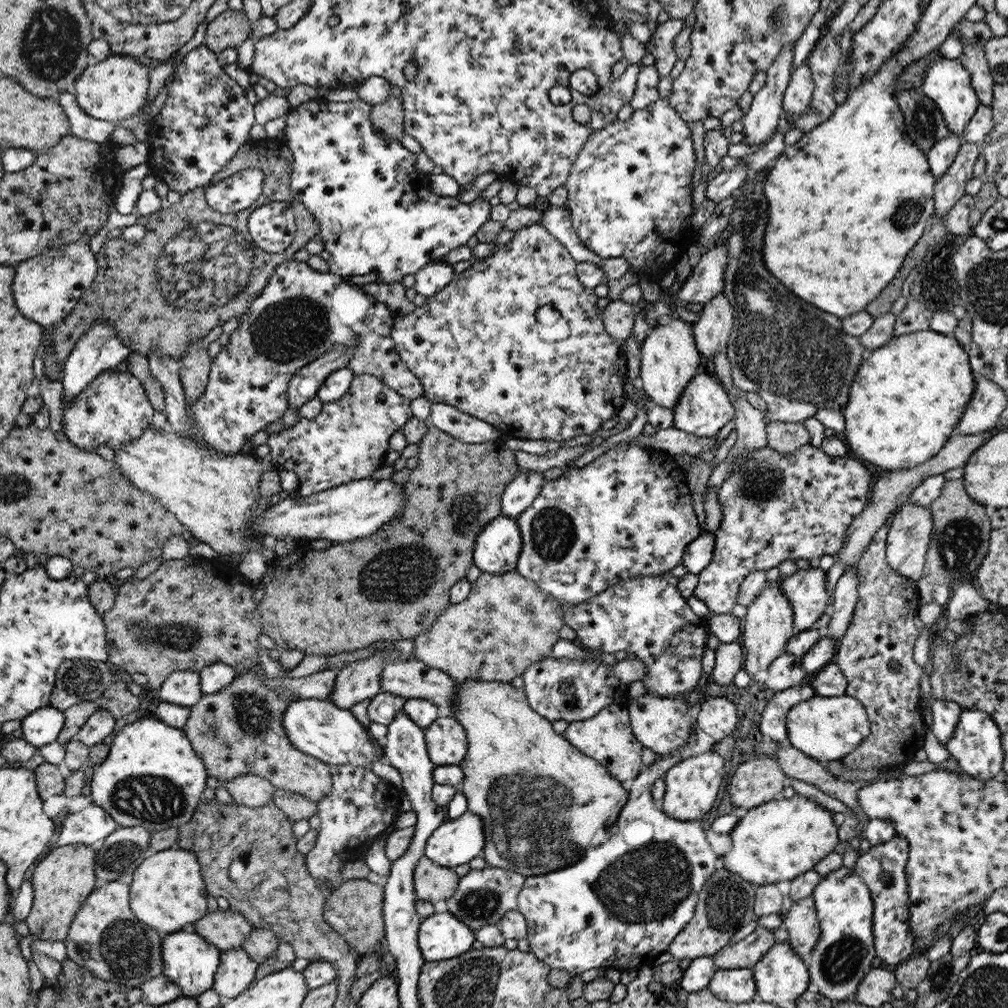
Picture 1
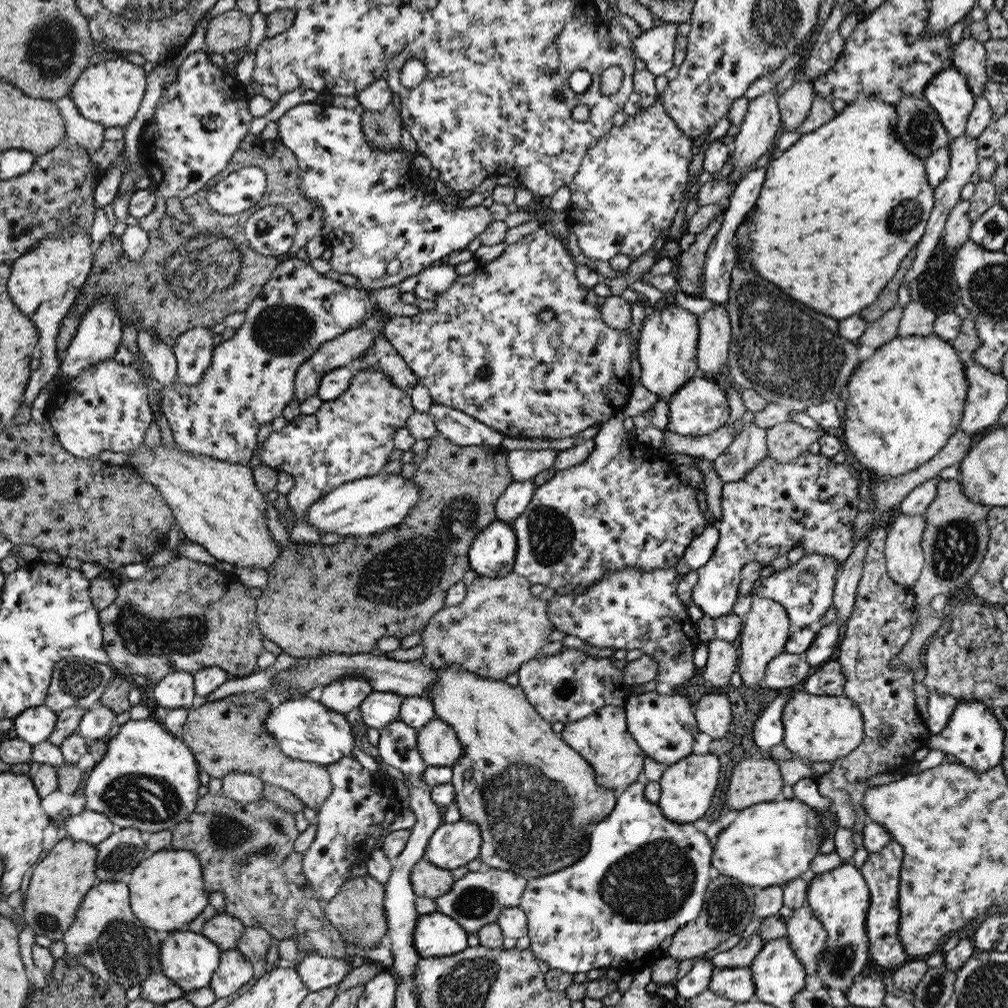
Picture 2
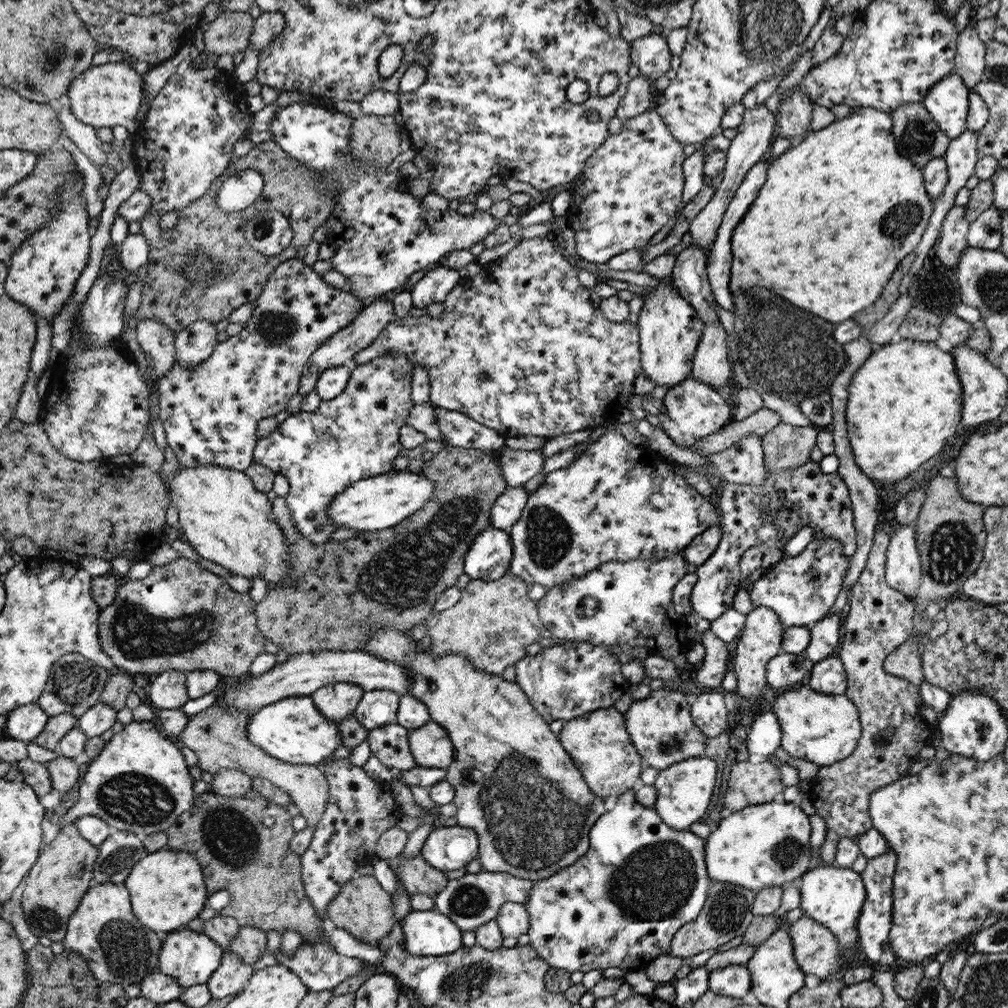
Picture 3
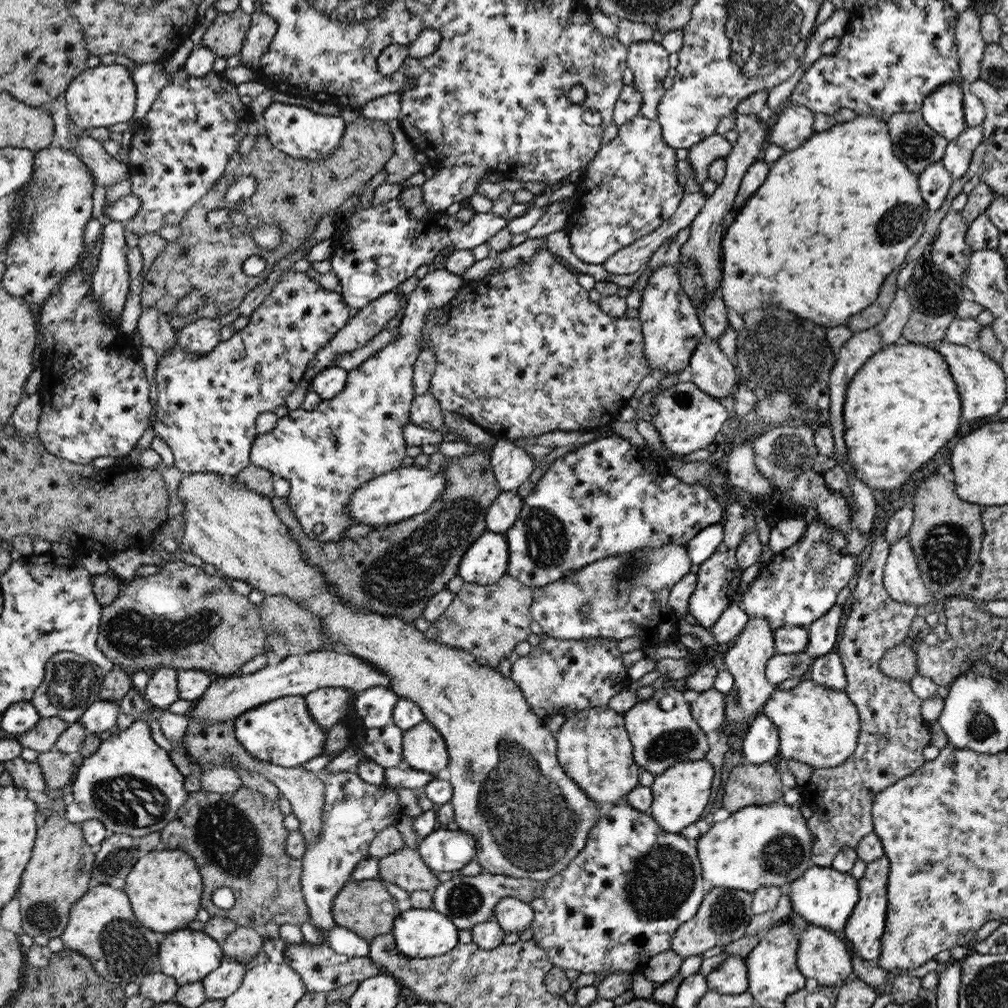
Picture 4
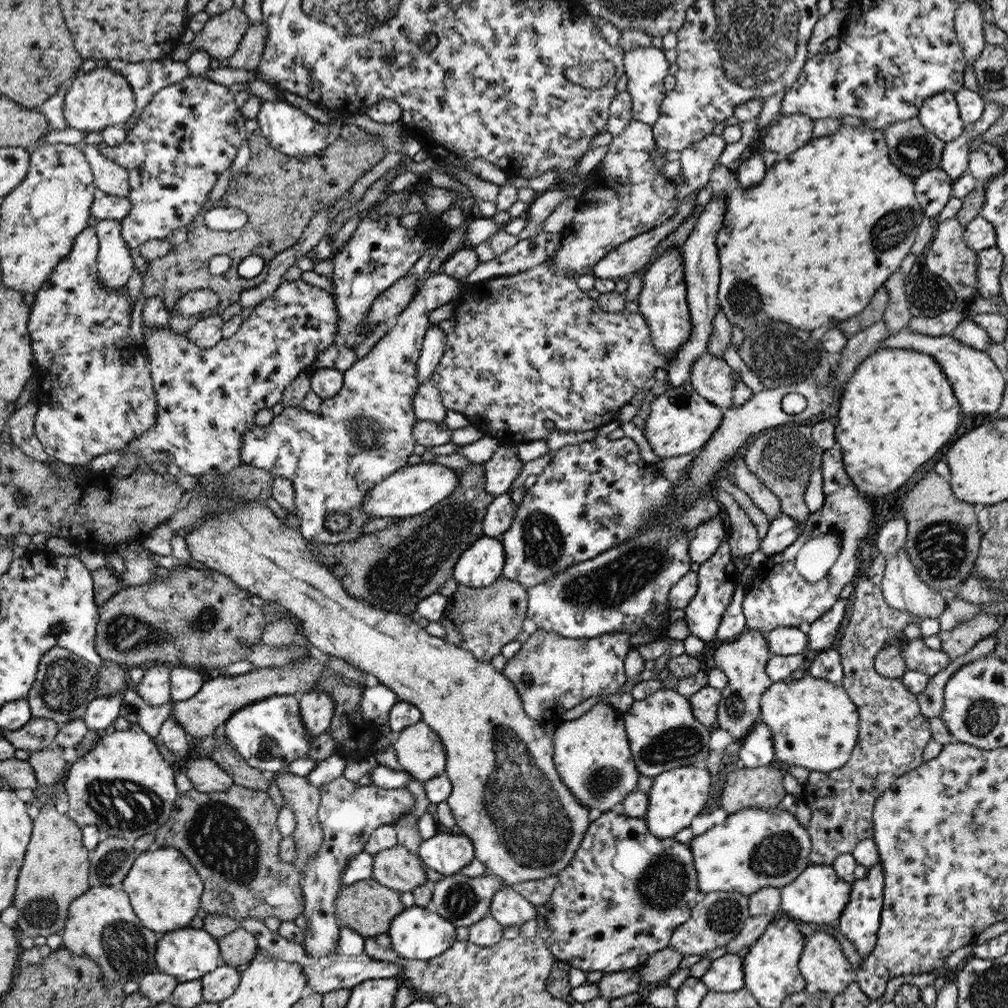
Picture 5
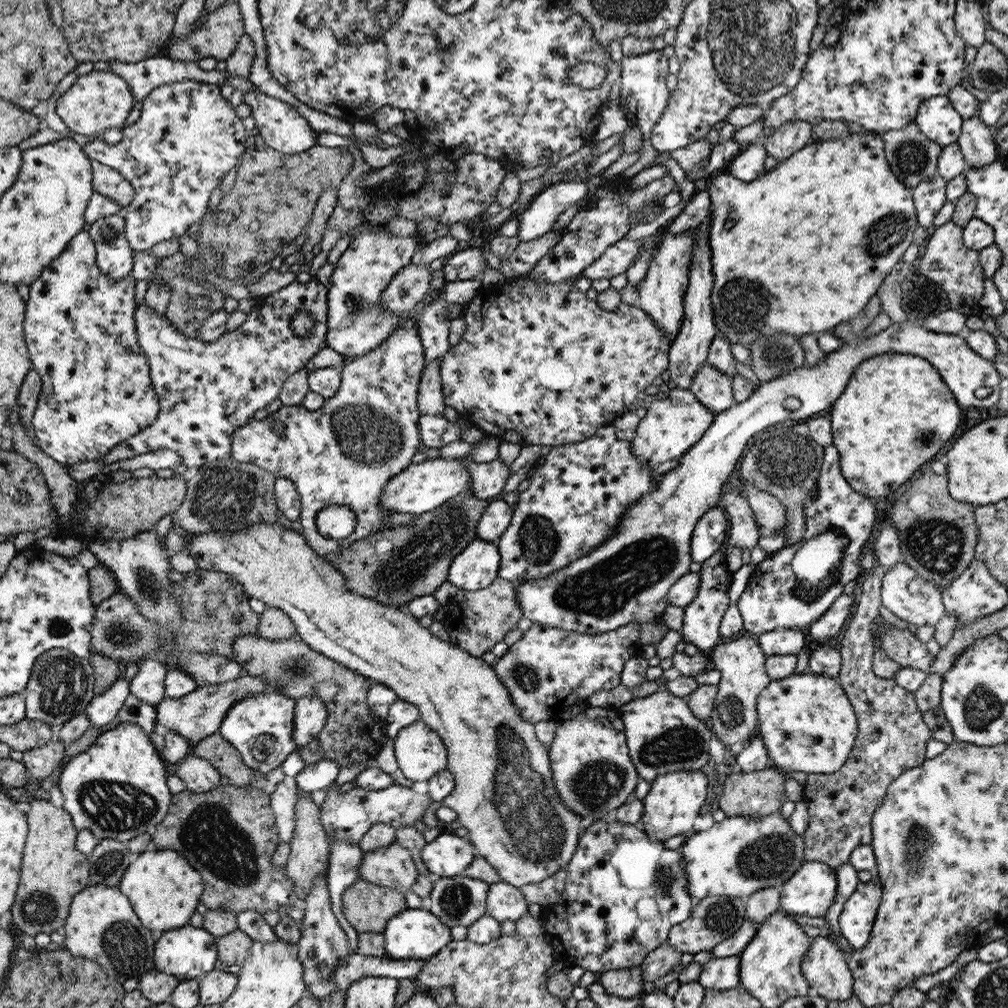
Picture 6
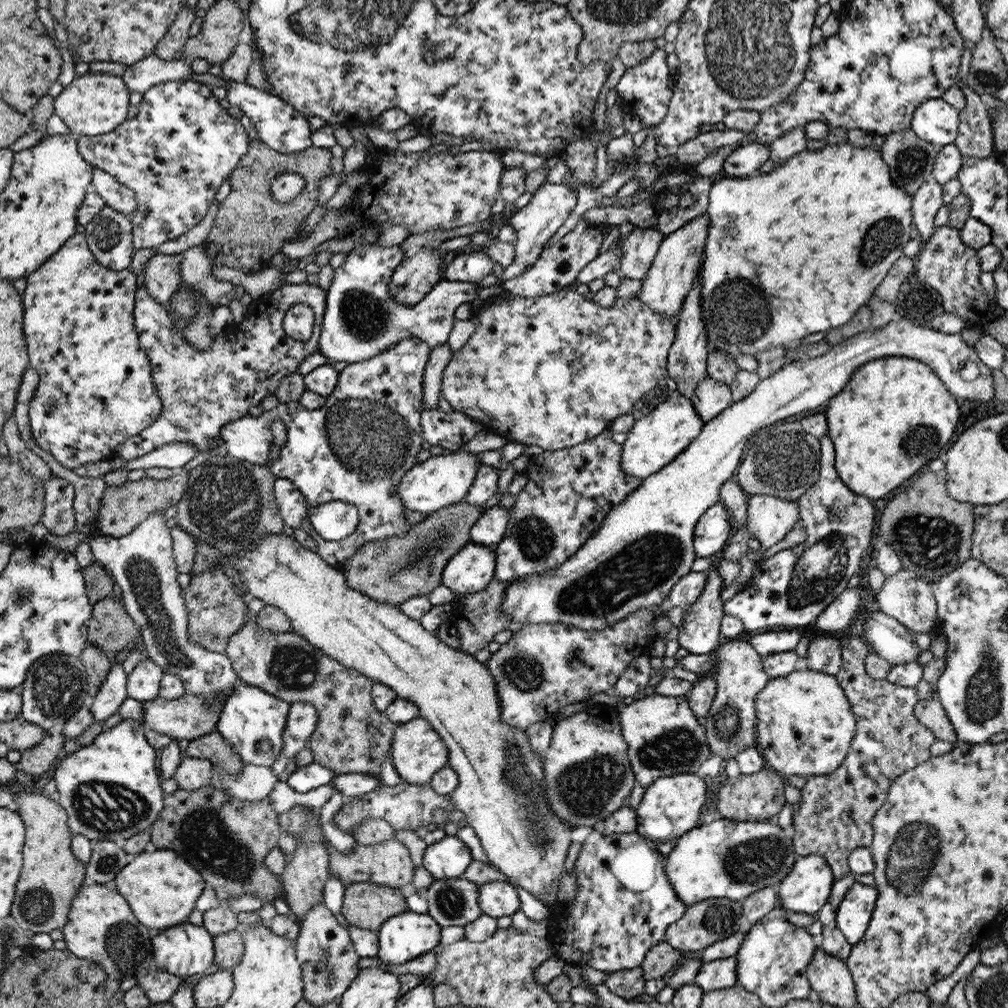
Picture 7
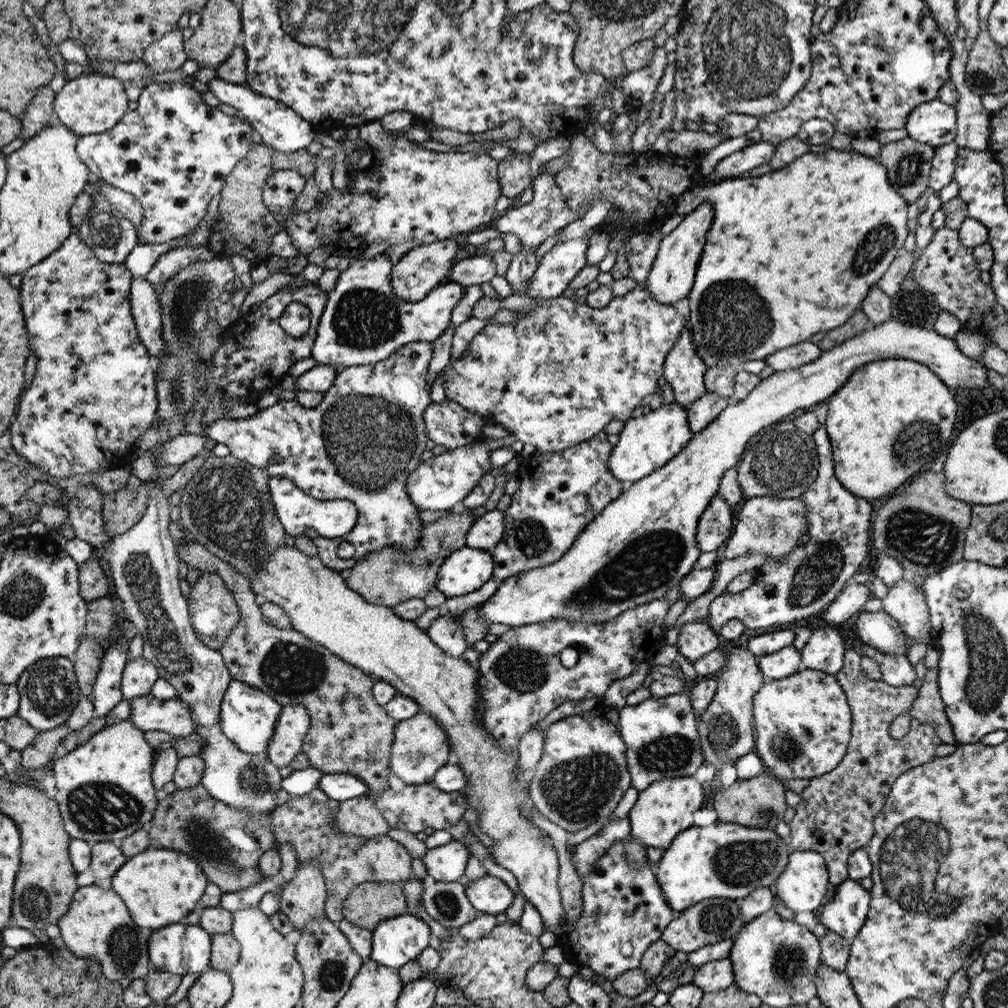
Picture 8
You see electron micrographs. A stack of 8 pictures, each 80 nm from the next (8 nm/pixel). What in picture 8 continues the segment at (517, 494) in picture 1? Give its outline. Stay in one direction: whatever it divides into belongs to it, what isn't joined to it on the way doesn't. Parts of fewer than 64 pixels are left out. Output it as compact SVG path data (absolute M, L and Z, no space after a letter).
M493 509L480 515L468 532L468 545L482 550L492 549L502 540L506 526L502 511Z

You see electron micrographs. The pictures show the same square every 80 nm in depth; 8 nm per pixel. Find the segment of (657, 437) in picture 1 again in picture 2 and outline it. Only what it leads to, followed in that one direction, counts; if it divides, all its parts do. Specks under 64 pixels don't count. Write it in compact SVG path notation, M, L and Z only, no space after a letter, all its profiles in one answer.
M724 425L716 432L702 437L682 436L664 431L662 444L672 453L688 454L696 458L714 461L735 440L733 425Z

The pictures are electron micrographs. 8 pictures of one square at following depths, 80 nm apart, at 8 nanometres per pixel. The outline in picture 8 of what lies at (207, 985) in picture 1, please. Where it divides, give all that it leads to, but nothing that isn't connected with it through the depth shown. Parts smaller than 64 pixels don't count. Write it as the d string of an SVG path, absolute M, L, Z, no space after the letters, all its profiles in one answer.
M176 923L154 930L149 942L150 962L156 970L186 975L204 972L210 966L210 933L200 926L189 923Z

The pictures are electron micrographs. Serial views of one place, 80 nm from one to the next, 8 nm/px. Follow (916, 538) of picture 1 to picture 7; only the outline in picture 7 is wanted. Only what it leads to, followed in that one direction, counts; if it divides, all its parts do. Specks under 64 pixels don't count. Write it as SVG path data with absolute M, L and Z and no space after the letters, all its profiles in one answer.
M899 570L896 575L886 577L880 592L875 596L879 610L889 614L892 618L901 622L909 630L917 632L931 632L937 622L936 599L931 585L916 576L911 570Z

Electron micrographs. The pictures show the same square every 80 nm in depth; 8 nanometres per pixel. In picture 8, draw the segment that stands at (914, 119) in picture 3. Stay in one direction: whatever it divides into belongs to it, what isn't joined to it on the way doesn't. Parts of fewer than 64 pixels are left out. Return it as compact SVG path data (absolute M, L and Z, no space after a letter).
M910 137L881 145L878 161L888 173L892 188L908 205L929 188L929 172L935 148Z

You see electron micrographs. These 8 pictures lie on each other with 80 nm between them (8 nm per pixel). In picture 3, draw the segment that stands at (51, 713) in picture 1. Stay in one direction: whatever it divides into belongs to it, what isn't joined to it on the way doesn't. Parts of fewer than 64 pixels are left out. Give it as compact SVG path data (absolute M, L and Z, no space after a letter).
M37 702L22 705L7 716L6 732L10 738L28 744L34 742L35 738L44 732L49 718L50 716L45 713L45 710L42 710Z

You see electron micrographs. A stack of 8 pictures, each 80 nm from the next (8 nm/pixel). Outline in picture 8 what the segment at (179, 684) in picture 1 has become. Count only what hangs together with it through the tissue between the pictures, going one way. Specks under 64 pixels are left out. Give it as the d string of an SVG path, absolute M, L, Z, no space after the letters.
M146 657L127 661L121 680L121 691L124 698L150 695L151 688L158 678L158 669Z

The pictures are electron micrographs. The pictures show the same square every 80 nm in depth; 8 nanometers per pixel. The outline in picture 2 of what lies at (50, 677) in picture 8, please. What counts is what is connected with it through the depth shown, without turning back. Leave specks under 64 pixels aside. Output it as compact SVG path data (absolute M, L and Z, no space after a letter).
M76 657L65 658L58 661L53 670L45 705L56 713L72 707L88 709L94 702L101 700L102 693L108 688L115 675L117 671L110 665Z

